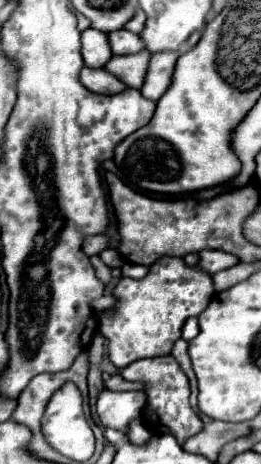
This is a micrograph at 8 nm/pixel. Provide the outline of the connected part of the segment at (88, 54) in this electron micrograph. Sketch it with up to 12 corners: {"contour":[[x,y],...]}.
{"contour":[[82,33],[82,57],[88,67],[104,67],[112,57],[106,35]]}

